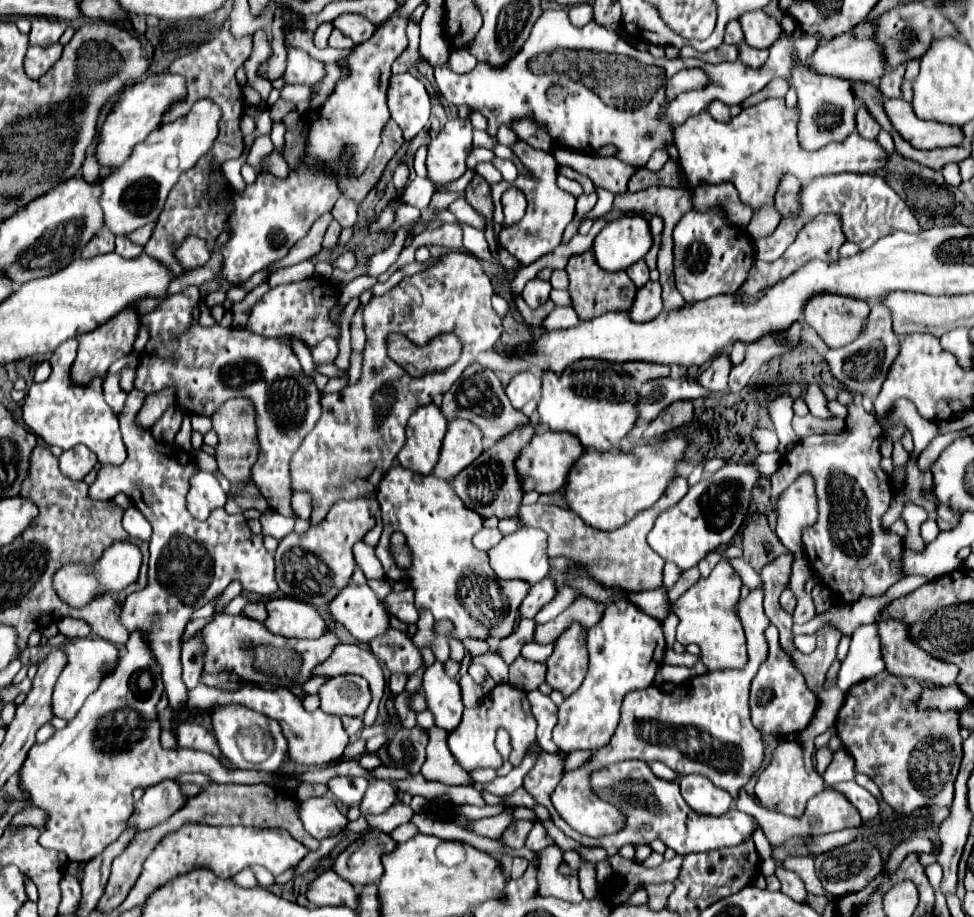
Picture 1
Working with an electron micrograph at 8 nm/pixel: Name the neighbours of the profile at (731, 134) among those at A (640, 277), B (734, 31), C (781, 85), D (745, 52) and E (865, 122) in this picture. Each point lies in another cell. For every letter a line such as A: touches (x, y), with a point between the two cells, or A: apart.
A: apart
B: apart
C: touches (775, 97)
D: apart
E: touches (863, 137)

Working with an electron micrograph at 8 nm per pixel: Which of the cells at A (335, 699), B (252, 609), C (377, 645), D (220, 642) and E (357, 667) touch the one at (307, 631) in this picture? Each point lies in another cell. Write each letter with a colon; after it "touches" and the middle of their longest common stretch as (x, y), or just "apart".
A: apart
B: touches (266, 611)
C: apart
D: touches (293, 637)
E: apart

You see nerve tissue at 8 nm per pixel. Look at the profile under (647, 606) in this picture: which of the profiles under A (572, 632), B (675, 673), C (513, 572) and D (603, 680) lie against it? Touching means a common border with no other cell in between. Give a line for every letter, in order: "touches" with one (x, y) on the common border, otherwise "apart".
A: apart
B: apart
C: apart
D: touches (644, 611)

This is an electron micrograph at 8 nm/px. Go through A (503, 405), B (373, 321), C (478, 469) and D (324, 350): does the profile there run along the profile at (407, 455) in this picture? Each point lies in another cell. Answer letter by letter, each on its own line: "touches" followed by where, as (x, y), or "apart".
A: touches (443, 411)
B: touches (406, 426)
C: apart
D: apart

